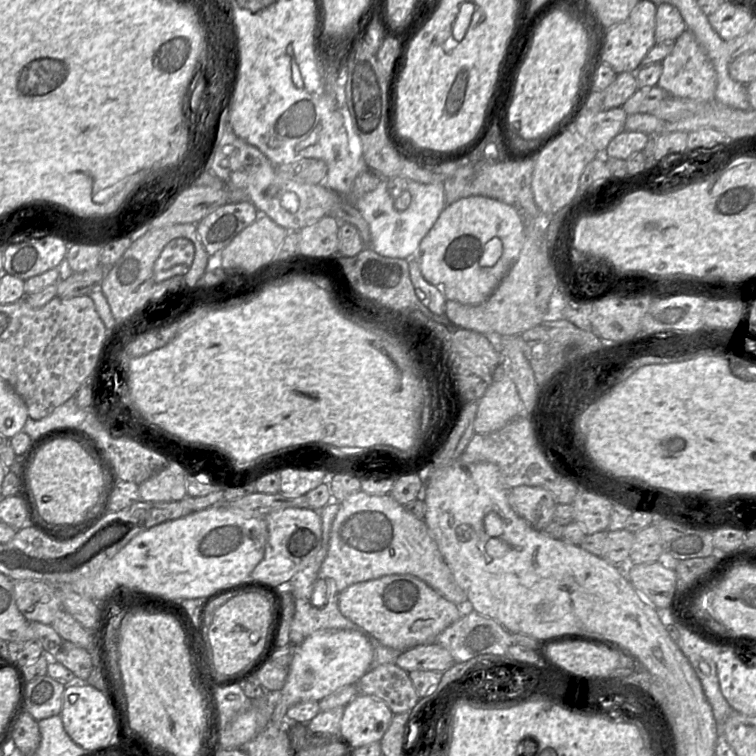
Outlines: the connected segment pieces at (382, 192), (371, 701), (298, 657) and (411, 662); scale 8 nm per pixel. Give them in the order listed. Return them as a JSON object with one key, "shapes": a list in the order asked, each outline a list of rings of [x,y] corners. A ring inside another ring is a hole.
{"shapes":[[[[381,179],[373,191],[355,200],[355,206],[370,228],[370,246],[366,247],[371,247],[376,253],[385,257],[406,259],[418,249],[421,240],[446,207],[444,184],[424,184],[408,180],[407,190],[411,194],[411,202],[407,209],[399,211],[394,206],[395,199],[388,192],[387,182],[388,179]]],[[[358,694],[344,707],[339,736],[346,738],[354,748],[380,742],[393,715],[384,701]]],[[[319,630],[296,645],[296,653],[288,666],[288,674],[280,691],[267,691],[274,694],[274,711],[270,724],[286,727],[290,723],[286,718],[287,710],[306,701],[319,702],[335,690],[356,685],[359,679],[370,669],[374,650],[370,637],[356,630]]],[[[436,642],[403,651],[395,662],[407,672],[431,670],[444,672],[455,664],[450,652]]]]}

